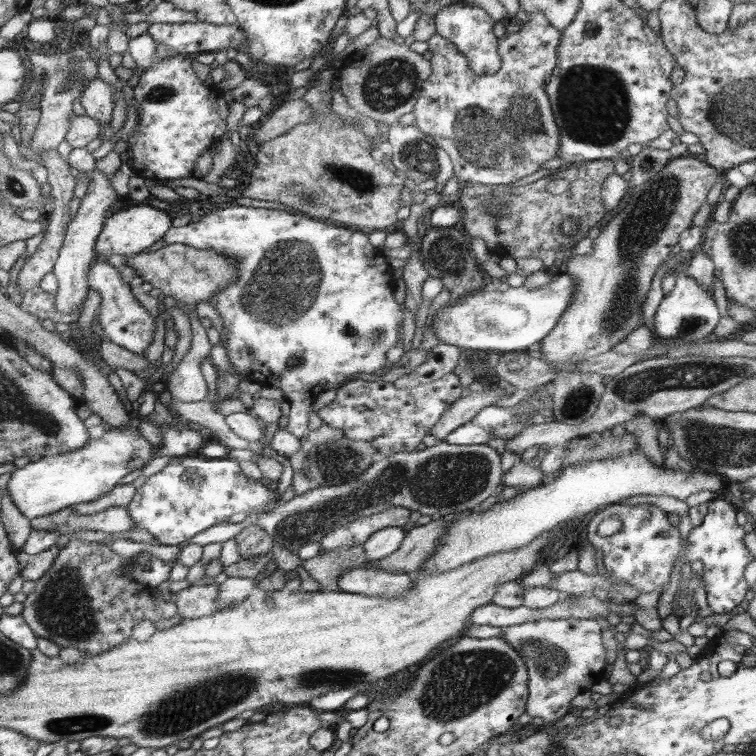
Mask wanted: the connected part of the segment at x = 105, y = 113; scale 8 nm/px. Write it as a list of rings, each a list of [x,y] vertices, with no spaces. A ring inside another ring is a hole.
[[[100,77],[86,78],[80,95],[80,104],[86,115],[96,119],[100,126],[108,126],[112,121],[113,90]]]

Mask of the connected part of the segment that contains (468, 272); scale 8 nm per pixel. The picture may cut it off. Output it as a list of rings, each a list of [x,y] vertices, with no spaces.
[[[428,226],[418,251],[422,253],[423,263],[432,277],[440,277],[444,287],[450,290],[451,301],[482,289],[484,274],[482,274],[482,267],[478,266],[471,252],[471,236],[466,230],[457,230],[455,226],[444,228]]]

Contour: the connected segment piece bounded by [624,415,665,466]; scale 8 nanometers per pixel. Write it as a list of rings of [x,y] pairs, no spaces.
[[[636,416],[624,424],[625,431],[632,433],[639,441],[639,449],[650,456],[656,465],[664,466],[663,451],[658,445],[658,427],[654,419],[648,416]]]

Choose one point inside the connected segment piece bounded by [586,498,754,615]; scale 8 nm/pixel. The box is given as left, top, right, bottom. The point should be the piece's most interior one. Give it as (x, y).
(643, 552)

